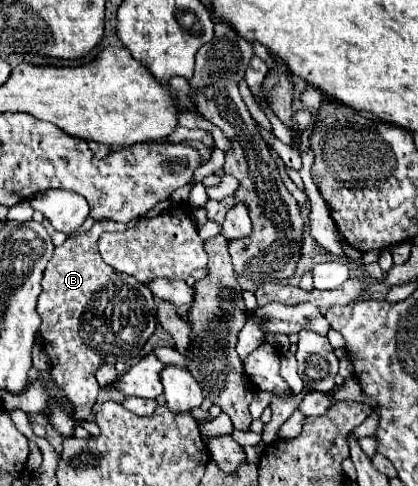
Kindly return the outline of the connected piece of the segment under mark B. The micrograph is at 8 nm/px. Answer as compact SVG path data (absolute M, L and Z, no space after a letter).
M96 221L90 231L80 233L76 237L68 237L62 247L56 247L44 271L42 293L38 297L38 315L42 317L40 335L44 339L44 351L52 359L52 381L56 383L56 387L62 389L64 399L72 405L74 419L78 419L78 423L93 436L100 435L99 427L88 422L88 417L92 415L92 407L100 393L94 373L104 363L116 363L120 359L126 363L136 359L156 327L156 303L150 291L142 287L142 283L138 283L134 277L120 273L102 261L96 243L98 237L106 231L116 231L116 223Z

